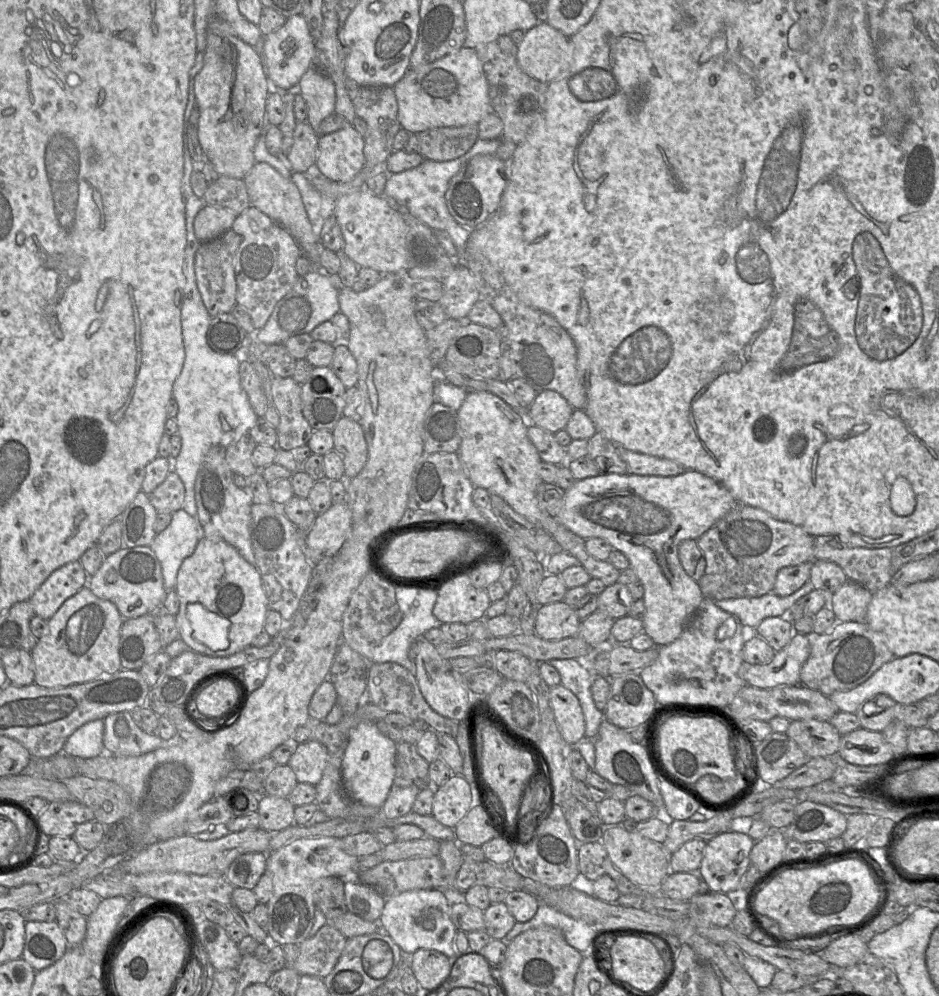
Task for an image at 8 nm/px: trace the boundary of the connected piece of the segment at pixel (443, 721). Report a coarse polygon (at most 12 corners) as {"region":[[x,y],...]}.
{"region":[[369,663],[364,701],[456,737],[459,723],[435,712],[415,675]]}

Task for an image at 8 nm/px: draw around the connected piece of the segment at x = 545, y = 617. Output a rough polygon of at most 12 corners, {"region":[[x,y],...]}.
{"region":[[565,602],[540,606],[534,633],[545,640],[576,636],[581,620]]}

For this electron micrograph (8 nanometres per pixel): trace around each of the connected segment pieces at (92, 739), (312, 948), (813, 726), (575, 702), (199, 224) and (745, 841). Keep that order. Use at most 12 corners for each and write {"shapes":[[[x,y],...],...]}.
{"shapes":[[[104,720],[79,727],[63,753],[94,758],[105,752]],[[327,923],[299,945],[292,967],[324,979],[347,938]],[[793,720],[786,734],[808,758],[837,754],[829,721]],[[562,684],[550,687],[550,704],[563,739],[585,738],[578,698]],[[205,204],[194,219],[199,242],[231,229],[236,216]],[[733,831],[707,841],[699,874],[711,892],[737,888],[754,844]]]}

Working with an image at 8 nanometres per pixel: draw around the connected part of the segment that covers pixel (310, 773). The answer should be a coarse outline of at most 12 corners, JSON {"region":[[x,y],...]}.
{"region":[[316,740],[288,761],[299,783],[317,785],[329,760]]}

